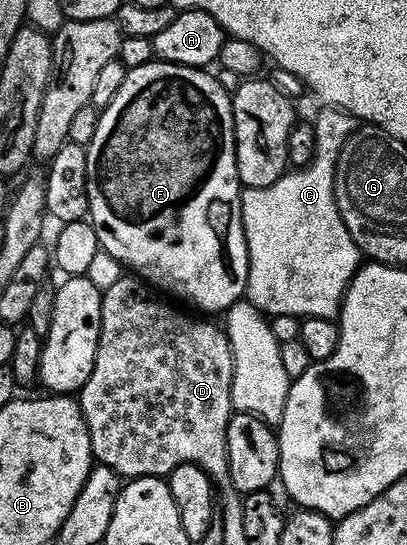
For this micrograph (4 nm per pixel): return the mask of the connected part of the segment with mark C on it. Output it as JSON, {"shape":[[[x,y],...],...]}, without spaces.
{"shape":[[[324,105],[322,109],[313,118],[317,148],[311,163],[283,173],[266,188],[244,189],[241,194],[243,231],[247,237],[249,252],[245,298],[267,316],[294,314],[300,319],[334,319],[339,313],[339,307],[343,305],[343,293],[361,265],[359,246],[349,236],[335,203],[337,156],[341,156],[345,140],[349,140],[349,136],[357,129],[357,120],[348,110],[341,110],[338,106]]]}

